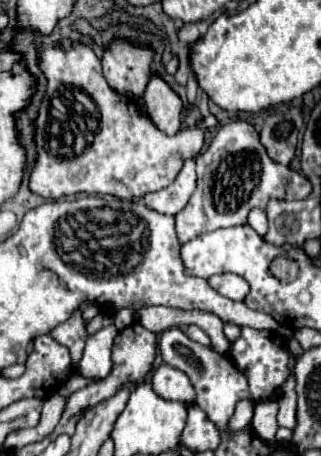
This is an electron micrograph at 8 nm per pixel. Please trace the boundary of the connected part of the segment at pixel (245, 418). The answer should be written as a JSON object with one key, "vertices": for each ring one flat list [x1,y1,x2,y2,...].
{"vertices":[[253,399,239,401,237,407,235,407,235,413,231,415,231,419,227,423,227,431,233,435,233,433,239,433,239,431,247,429,251,425,251,419,253,419,253,409,255,409]]}

